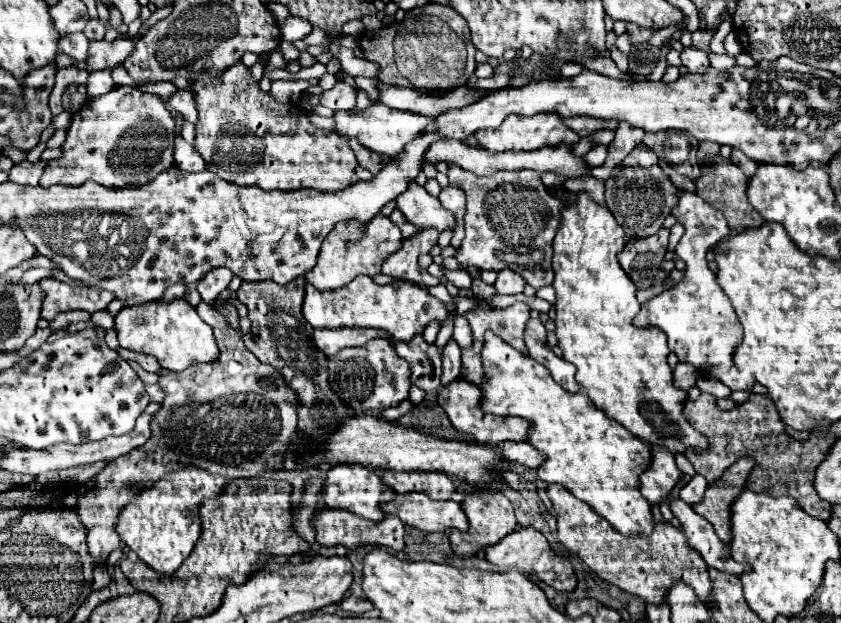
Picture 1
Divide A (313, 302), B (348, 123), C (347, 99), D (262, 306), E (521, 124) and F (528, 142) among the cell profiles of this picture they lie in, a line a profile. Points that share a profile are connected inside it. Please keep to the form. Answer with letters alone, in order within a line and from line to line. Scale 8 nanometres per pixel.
A
B
C
D
E F

